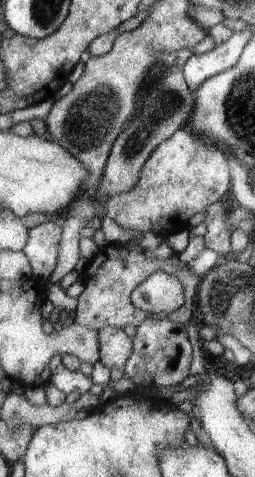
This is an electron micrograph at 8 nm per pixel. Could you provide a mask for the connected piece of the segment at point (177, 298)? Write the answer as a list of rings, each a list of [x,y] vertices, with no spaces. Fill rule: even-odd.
[[[153,272],[147,276],[145,284],[137,288],[137,296],[133,296],[133,304],[141,308],[147,316],[169,316],[175,314],[183,302],[185,292],[183,284],[177,280],[177,276],[171,276],[167,272]]]

